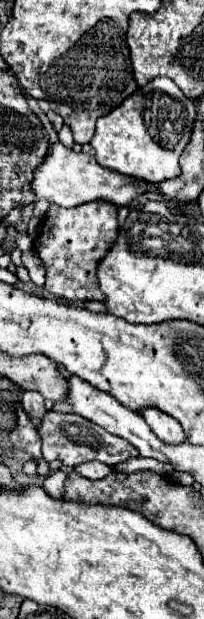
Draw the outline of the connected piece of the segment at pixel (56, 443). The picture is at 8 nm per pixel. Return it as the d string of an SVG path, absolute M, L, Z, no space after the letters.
M47 411L45 417L41 419L39 425L39 435L43 439L43 455L49 461L59 459L63 465L75 467L87 461L101 461L105 465L117 465L127 461L129 457L137 457L139 451L135 451L135 447L129 444L125 439L119 439L115 435L111 435L109 431L105 431L103 427L81 419L79 415L67 415L67 413L57 413L57 411Z

